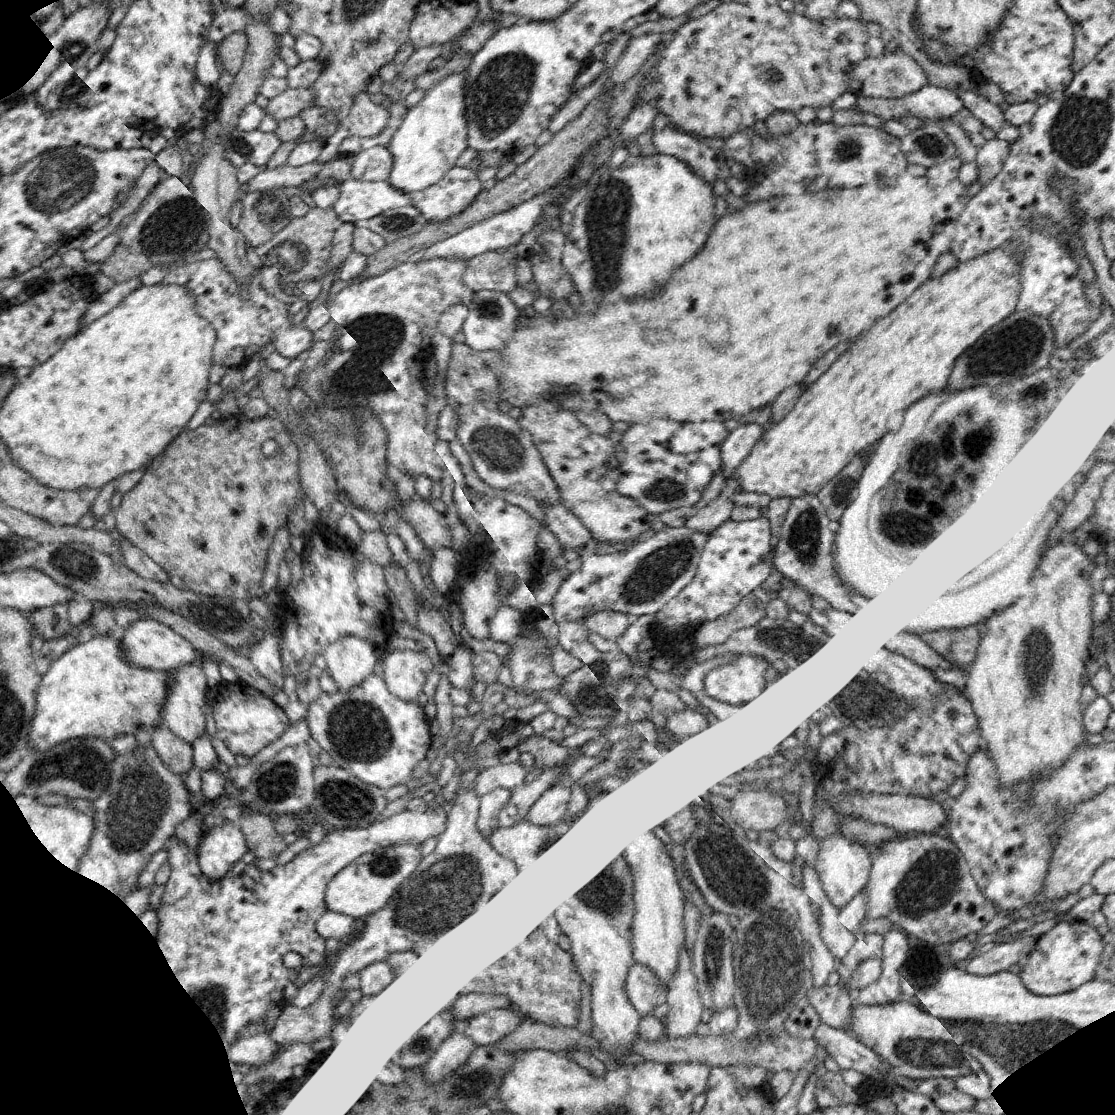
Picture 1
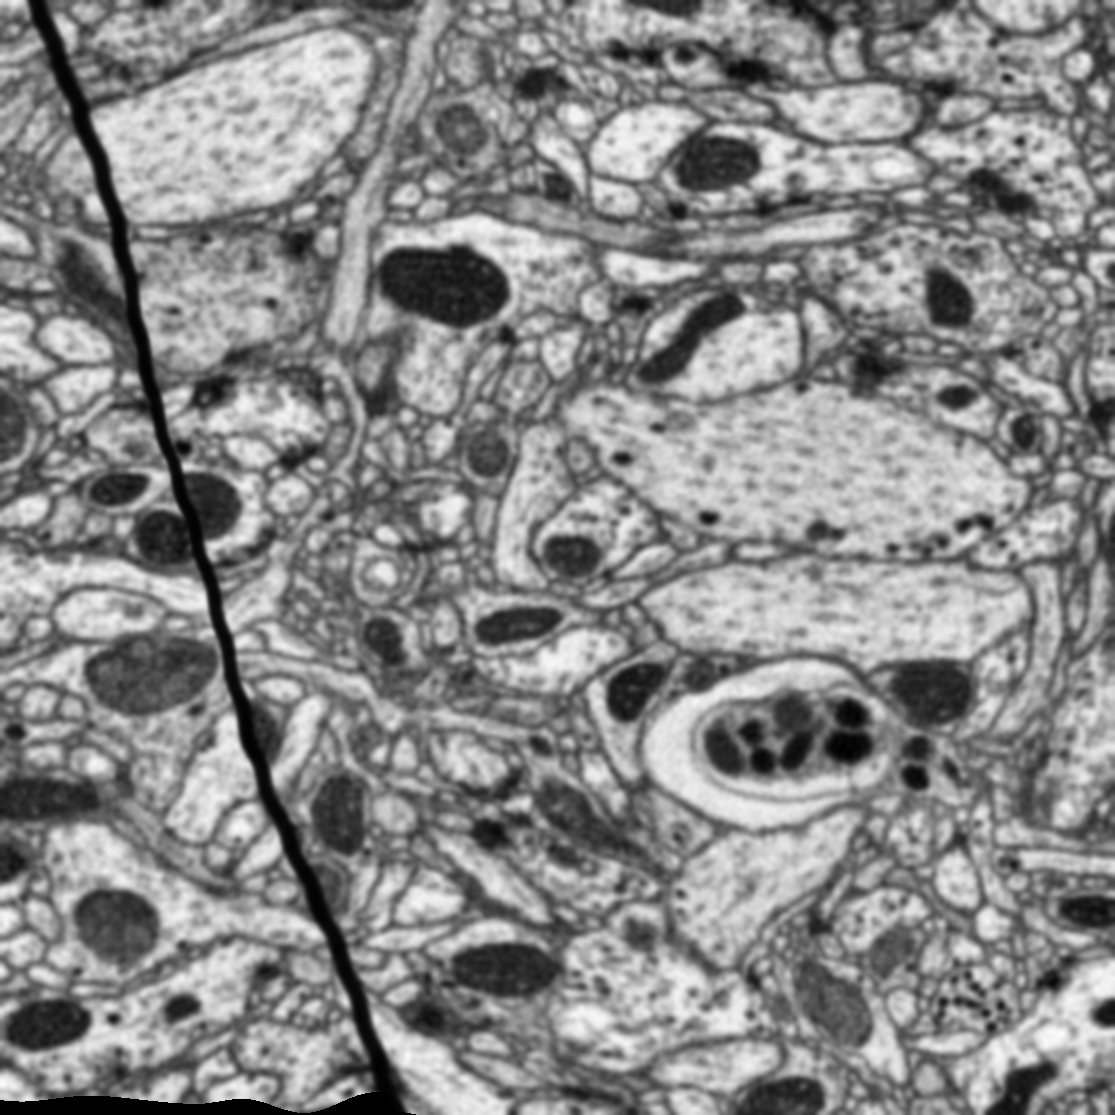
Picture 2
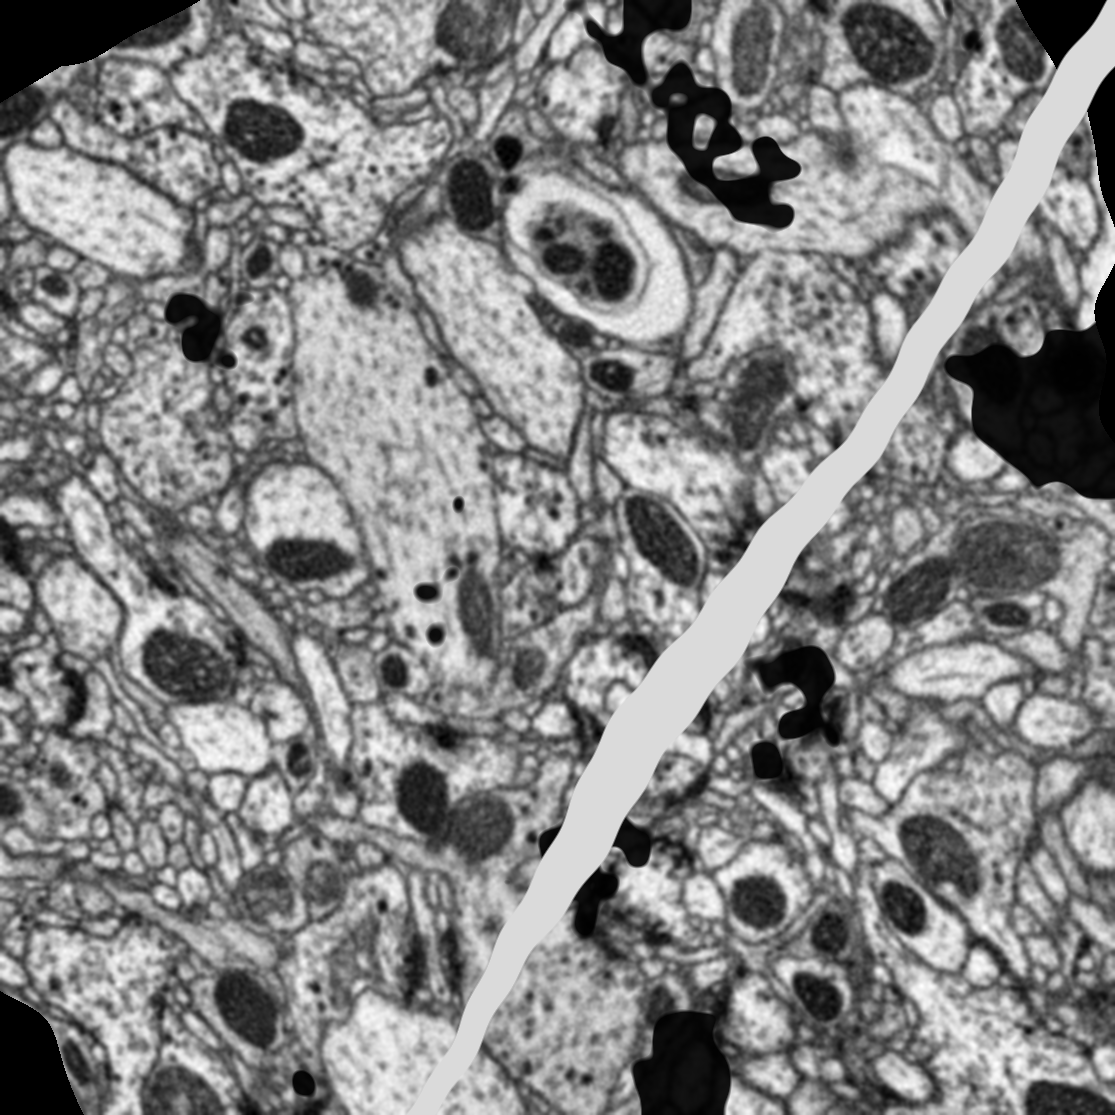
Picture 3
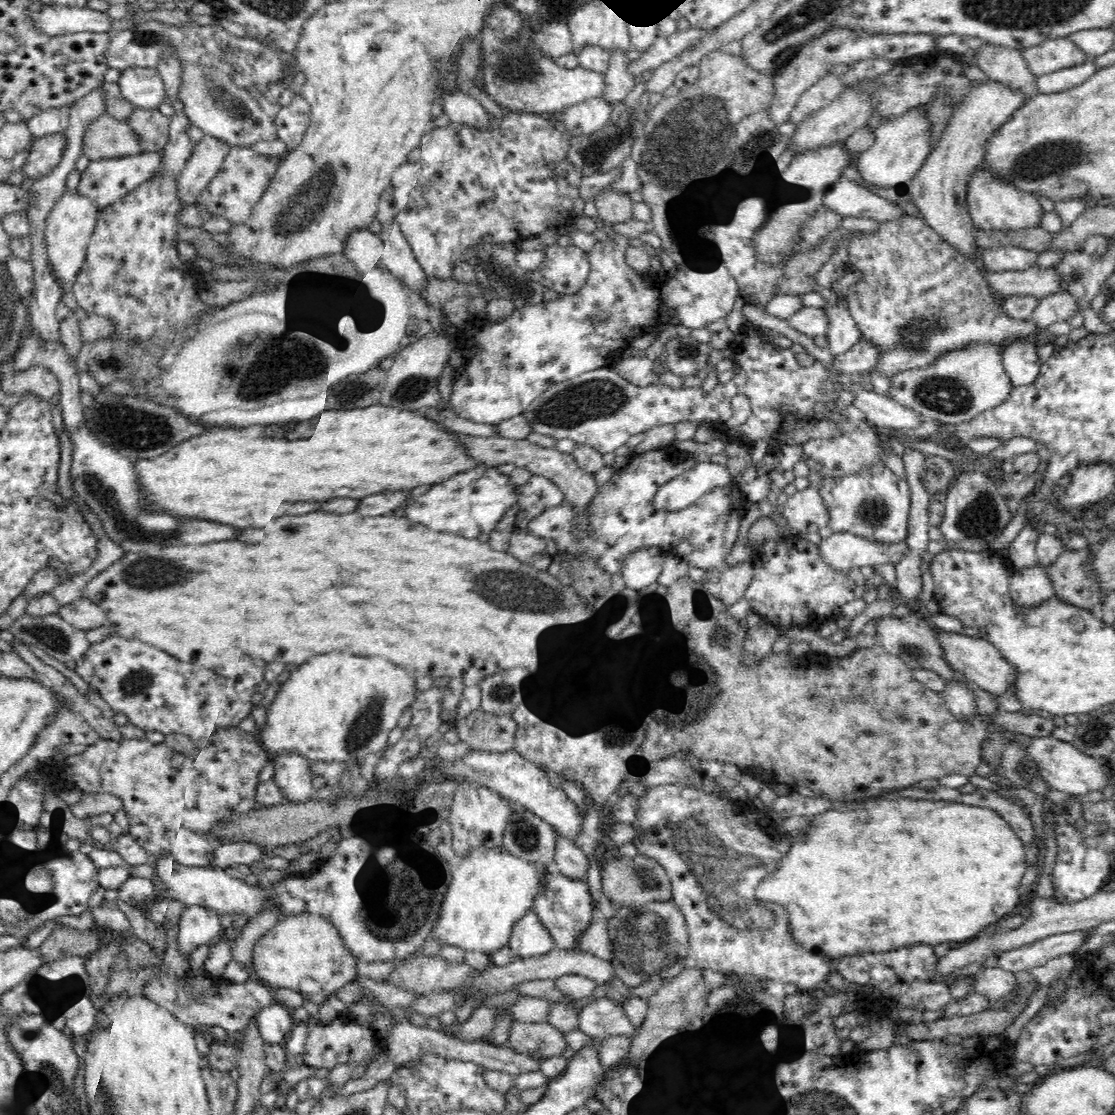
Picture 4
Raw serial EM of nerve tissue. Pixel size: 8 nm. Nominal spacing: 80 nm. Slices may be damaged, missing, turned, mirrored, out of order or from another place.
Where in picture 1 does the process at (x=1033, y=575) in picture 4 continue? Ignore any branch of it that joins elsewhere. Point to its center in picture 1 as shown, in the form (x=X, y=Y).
(x=184, y=716)

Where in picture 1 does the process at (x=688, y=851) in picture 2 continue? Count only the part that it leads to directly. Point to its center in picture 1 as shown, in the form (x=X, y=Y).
(x=956, y=646)

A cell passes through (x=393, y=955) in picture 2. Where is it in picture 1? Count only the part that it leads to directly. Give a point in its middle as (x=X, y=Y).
(x=885, y=990)

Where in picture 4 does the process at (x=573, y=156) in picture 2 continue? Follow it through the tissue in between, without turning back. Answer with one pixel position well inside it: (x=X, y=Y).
(x=566, y=909)

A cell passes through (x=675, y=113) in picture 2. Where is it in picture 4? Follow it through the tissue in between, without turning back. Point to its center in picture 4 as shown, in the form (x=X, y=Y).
(x=490, y=890)

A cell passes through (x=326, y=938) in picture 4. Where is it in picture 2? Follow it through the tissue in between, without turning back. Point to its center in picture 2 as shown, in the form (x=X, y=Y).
(x=867, y=111)

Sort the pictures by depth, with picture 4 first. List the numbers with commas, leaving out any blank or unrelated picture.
4, 3, 1, 2

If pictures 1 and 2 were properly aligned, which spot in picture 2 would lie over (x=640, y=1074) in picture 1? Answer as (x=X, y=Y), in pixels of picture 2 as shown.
(x=172, y=889)

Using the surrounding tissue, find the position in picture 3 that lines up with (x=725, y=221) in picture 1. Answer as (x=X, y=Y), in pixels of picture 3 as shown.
(x=311, y=451)

